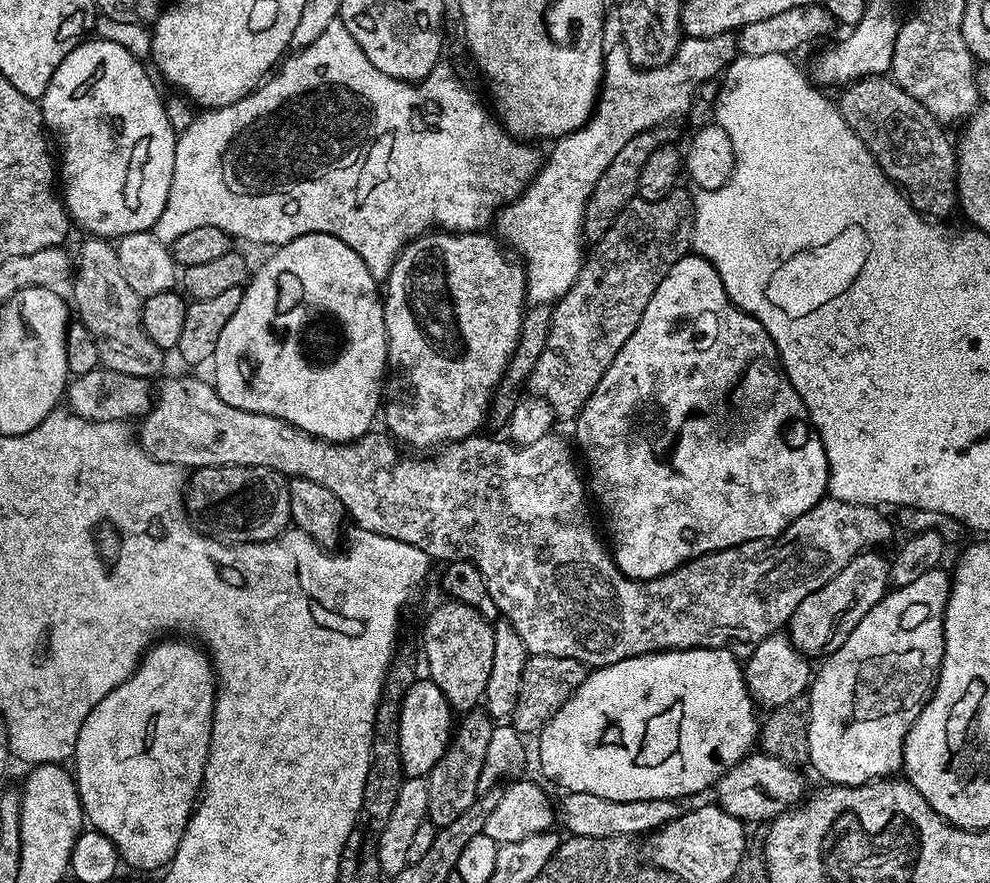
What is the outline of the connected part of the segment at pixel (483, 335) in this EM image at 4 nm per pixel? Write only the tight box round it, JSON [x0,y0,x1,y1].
[382,230,526,450]

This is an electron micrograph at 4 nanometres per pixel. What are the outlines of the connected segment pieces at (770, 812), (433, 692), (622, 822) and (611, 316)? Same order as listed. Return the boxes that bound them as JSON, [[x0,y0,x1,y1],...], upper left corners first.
[[714,754,805,822],[398,678,454,777],[558,791,678,838],[527,190,694,418]]

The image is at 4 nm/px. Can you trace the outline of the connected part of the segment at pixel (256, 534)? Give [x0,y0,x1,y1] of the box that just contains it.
[184,466,292,544]

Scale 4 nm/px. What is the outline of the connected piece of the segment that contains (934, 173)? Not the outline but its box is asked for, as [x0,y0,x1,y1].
[838,75,958,218]

